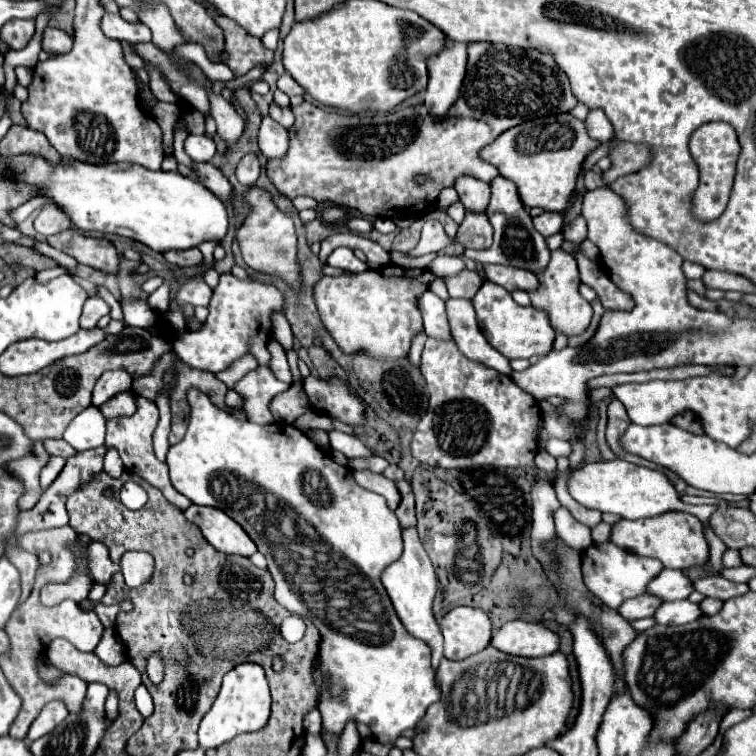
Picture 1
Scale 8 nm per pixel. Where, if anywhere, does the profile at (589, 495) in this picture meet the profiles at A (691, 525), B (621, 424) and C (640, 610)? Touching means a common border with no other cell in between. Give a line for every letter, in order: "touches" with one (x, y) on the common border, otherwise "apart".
A: touches (663, 513)
B: touches (633, 463)
C: apart

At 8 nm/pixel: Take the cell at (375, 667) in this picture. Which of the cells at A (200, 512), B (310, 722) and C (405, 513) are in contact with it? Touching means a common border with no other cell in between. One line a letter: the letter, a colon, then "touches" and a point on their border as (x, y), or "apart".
A: touches (232, 519)
B: touches (322, 719)
C: touches (398, 520)

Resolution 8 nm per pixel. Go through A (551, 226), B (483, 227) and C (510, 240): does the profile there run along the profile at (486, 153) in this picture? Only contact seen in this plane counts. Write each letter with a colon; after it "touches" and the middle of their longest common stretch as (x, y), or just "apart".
A: touches (552, 210)
B: apart
C: touches (516, 190)

